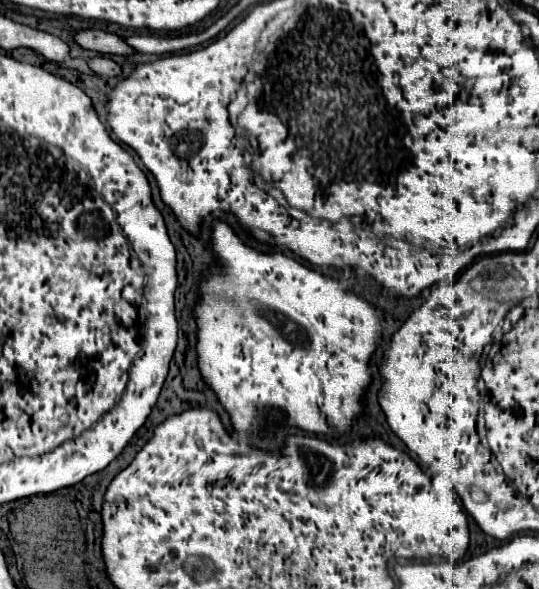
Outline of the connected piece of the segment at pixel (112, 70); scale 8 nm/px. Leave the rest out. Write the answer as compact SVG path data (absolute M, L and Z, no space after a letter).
M96 56L96 58L92 58L92 60L88 60L88 64L90 64L90 68L96 72L96 74L100 74L100 76L120 76L122 74L122 68L120 68L120 64L116 64L112 58L106 58L106 56Z

